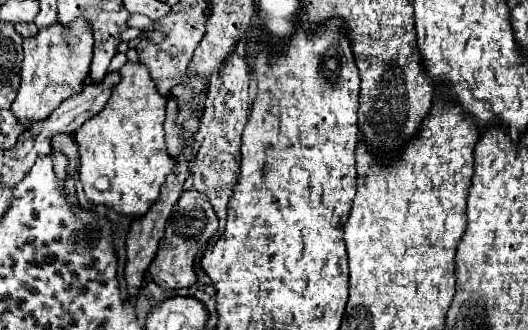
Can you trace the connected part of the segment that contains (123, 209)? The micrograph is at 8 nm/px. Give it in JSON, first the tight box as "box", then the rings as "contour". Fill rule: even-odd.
{"box":[76,63,174,217],"contour":[[[126,63],[120,69],[120,83],[114,87],[104,109],[88,119],[76,133],[80,147],[80,181],[86,199],[96,205],[112,207],[120,215],[140,217],[154,199],[160,197],[160,185],[174,169],[174,159],[166,153],[164,143],[164,105],[166,97],[158,95],[148,69],[142,63]]]}

